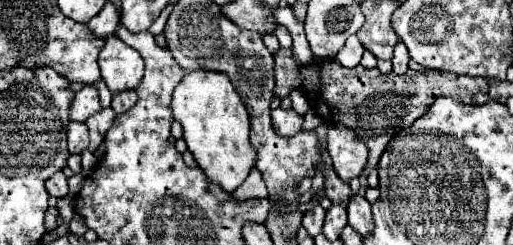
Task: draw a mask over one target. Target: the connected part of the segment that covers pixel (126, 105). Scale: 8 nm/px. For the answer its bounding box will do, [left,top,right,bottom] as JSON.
[111,91,137,115]

